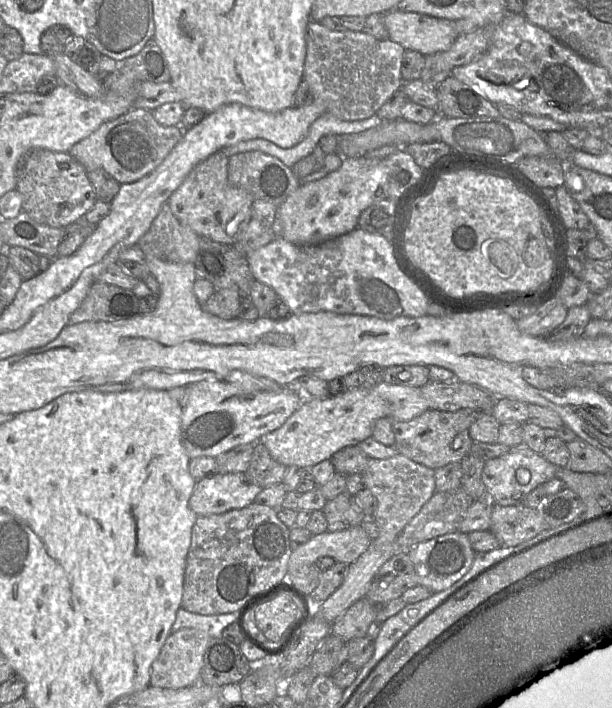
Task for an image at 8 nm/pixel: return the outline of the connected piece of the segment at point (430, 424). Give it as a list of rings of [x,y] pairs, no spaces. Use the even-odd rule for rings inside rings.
[[[429,409],[408,421],[392,421],[395,433],[394,447],[402,455],[431,469],[460,462],[469,454],[474,443],[469,428],[479,414],[481,413],[474,409],[456,411]]]

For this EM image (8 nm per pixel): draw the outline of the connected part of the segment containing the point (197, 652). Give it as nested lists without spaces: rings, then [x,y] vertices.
[[[183,628],[171,633],[152,663],[150,686],[181,689],[194,685],[200,679],[204,653],[212,639],[217,638],[211,638],[206,632],[194,628]]]

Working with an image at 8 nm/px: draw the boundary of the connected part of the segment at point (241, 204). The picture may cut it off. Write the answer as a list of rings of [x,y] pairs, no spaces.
[[[219,151],[198,163],[171,194],[168,204],[178,221],[200,237],[221,244],[235,244],[252,219],[254,197],[228,182],[229,158]]]

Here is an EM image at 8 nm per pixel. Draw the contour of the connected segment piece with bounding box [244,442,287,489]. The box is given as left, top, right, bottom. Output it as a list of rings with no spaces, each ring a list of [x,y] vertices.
[[[256,442],[249,467],[244,474],[250,483],[263,489],[282,483],[286,468],[271,456],[264,444]]]

